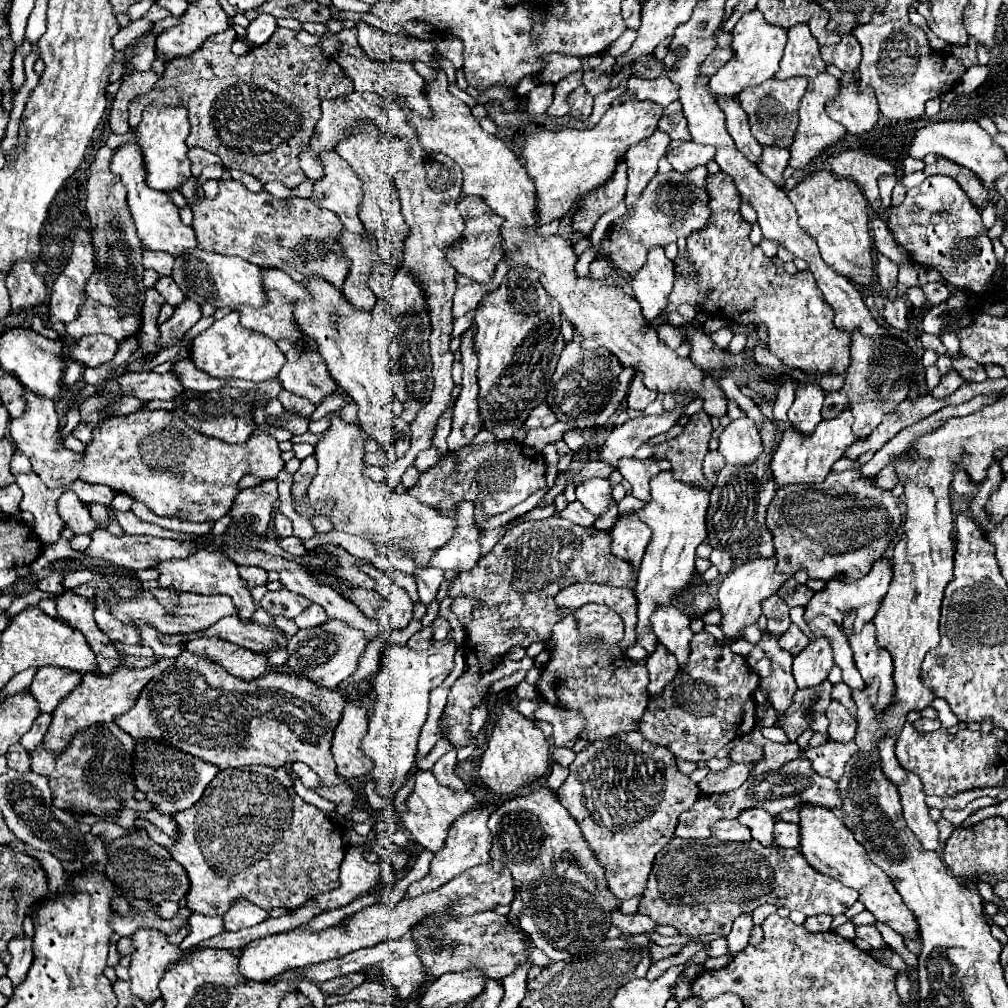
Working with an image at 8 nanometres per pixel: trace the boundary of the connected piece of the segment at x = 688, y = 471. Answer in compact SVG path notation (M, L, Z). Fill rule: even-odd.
M701 410L690 417L682 434L670 442L658 444L654 448L654 458L666 458L672 464L672 472L686 484L696 484L700 488L712 488L712 484L702 474L702 458L708 452L710 432L713 427L710 417Z

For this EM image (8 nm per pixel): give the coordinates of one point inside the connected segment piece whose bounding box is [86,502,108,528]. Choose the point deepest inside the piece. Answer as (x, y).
(98, 513)

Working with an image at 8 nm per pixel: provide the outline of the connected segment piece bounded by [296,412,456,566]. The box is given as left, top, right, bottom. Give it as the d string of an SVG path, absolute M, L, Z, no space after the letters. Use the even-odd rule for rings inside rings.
M332 412L330 416L330 426L322 432L322 438L314 446L314 454L318 458L318 474L308 486L304 504L296 508L296 512L304 518L324 514L332 518L336 530L356 536L368 536L372 542L380 544L396 544L418 564L426 566L428 554L432 554L436 546L444 546L444 542L452 538L452 526L456 522L452 522L452 518L442 514L440 510L422 504L408 494L392 492L386 488L384 482L364 476L366 436L362 428L354 422L346 422L340 412Z

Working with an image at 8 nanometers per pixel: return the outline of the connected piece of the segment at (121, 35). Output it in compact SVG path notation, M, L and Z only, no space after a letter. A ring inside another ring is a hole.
M141 18L121 28L118 34L113 38L113 47L116 51L123 52L128 45L138 36L149 31L154 24L146 18Z

